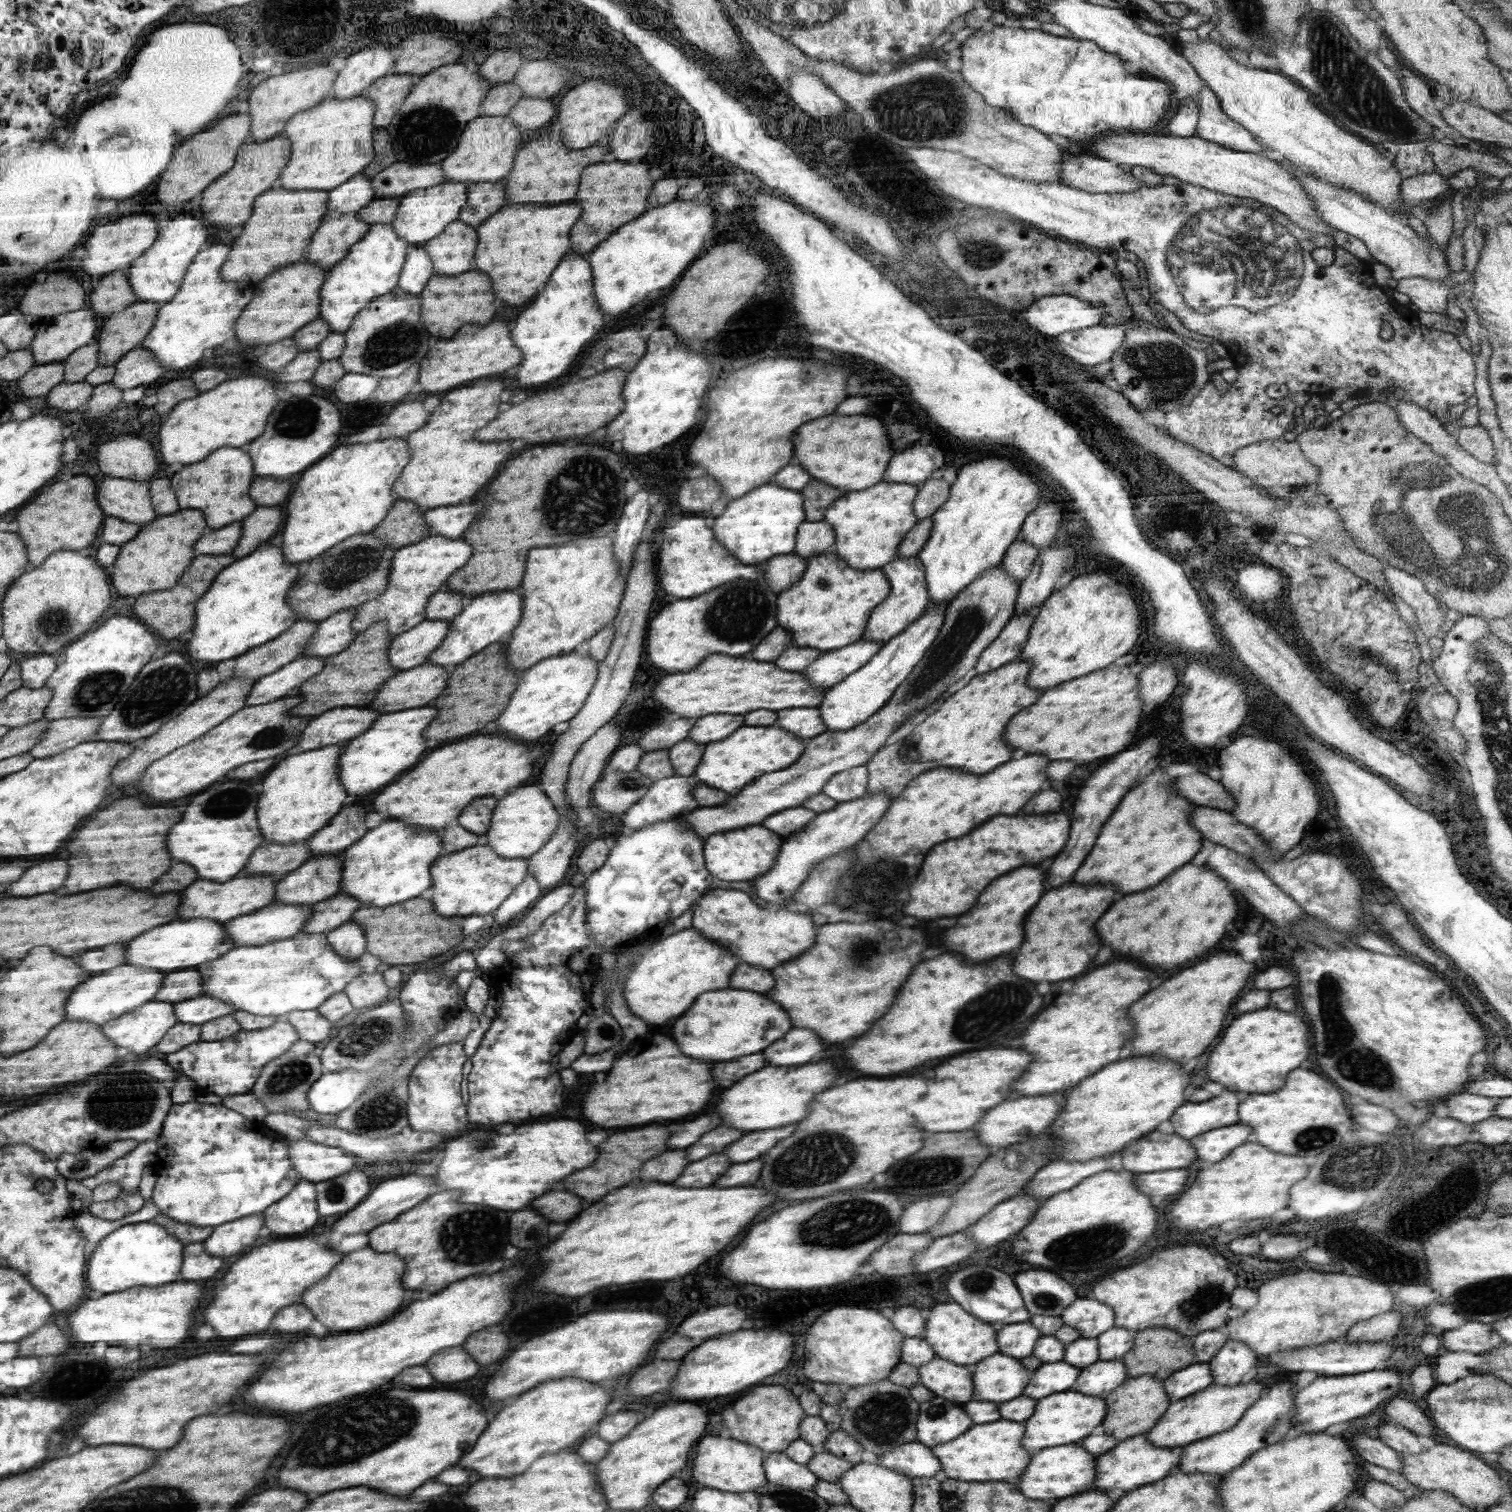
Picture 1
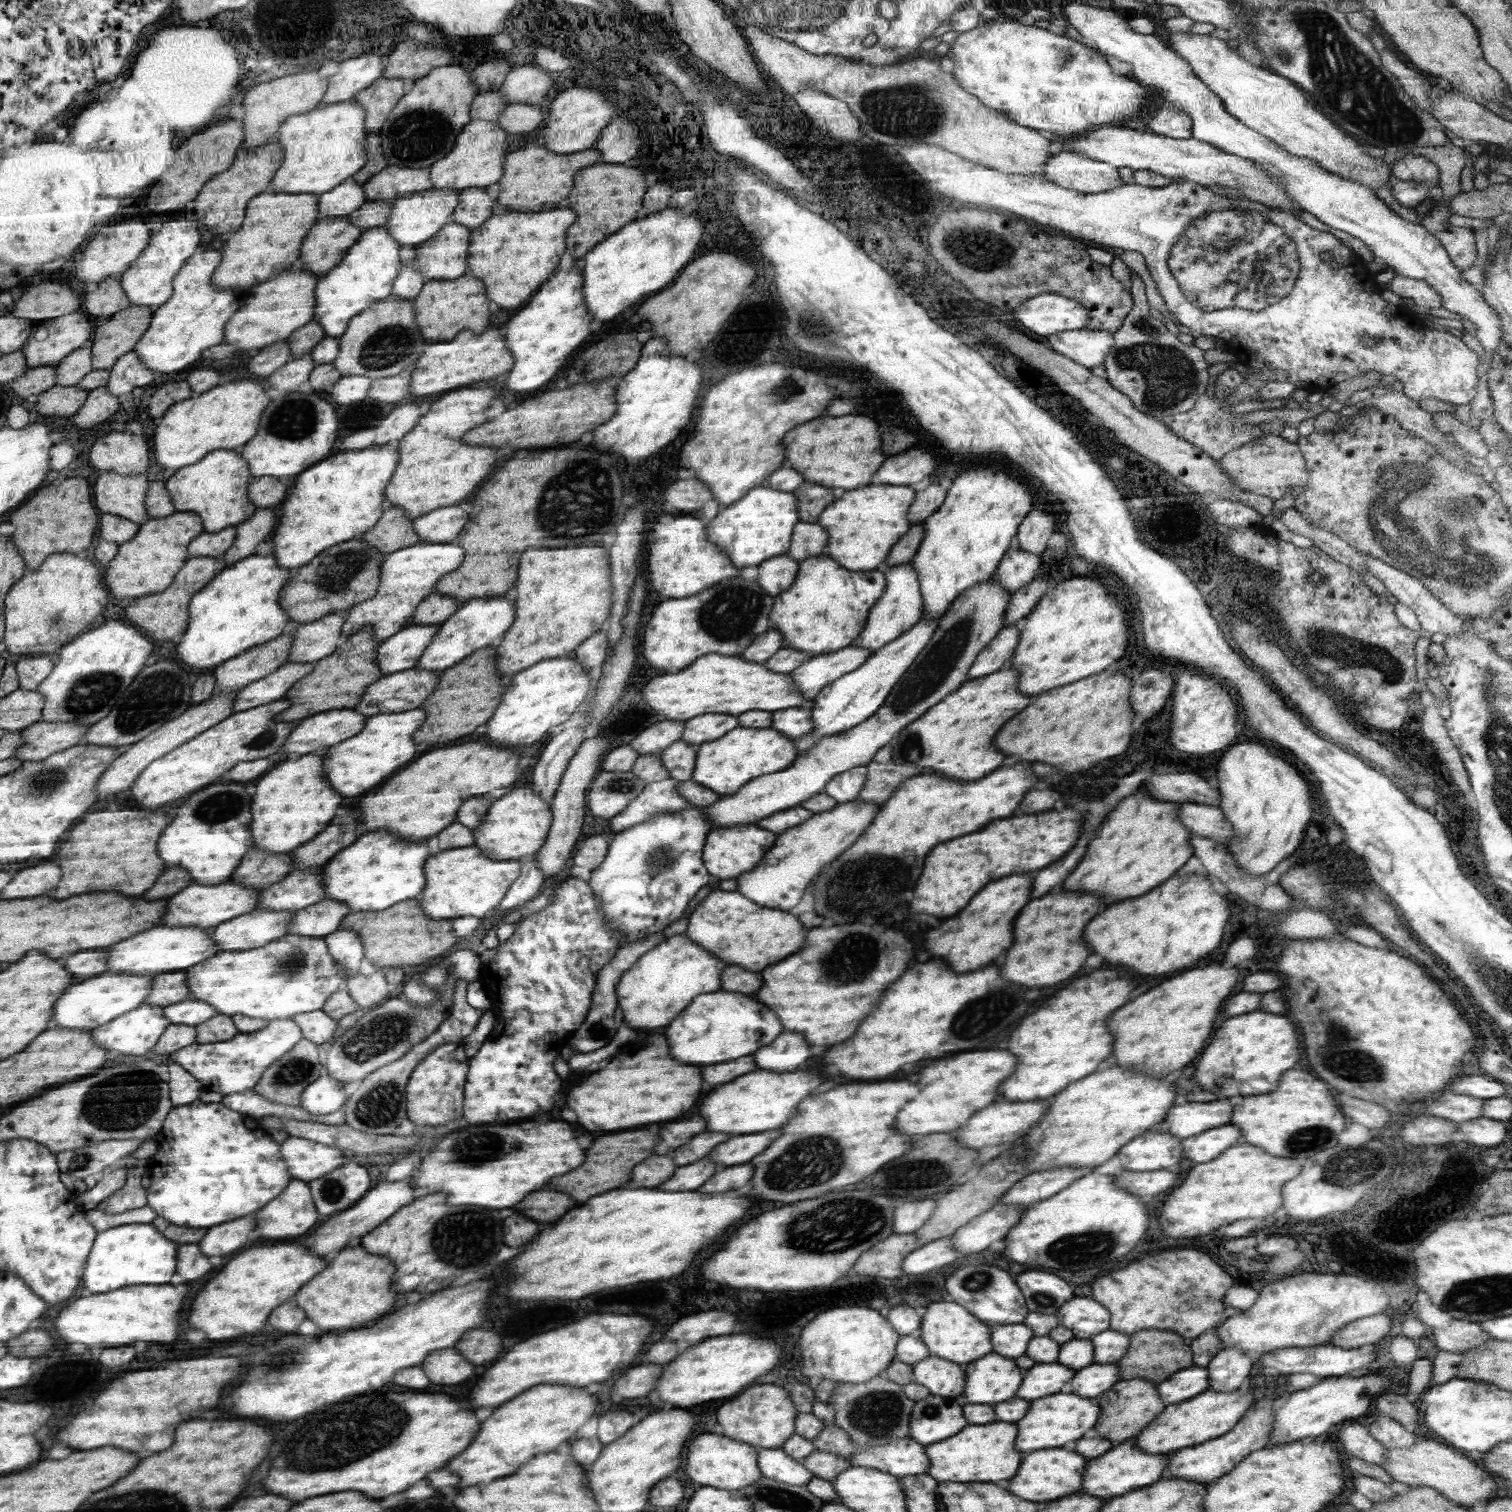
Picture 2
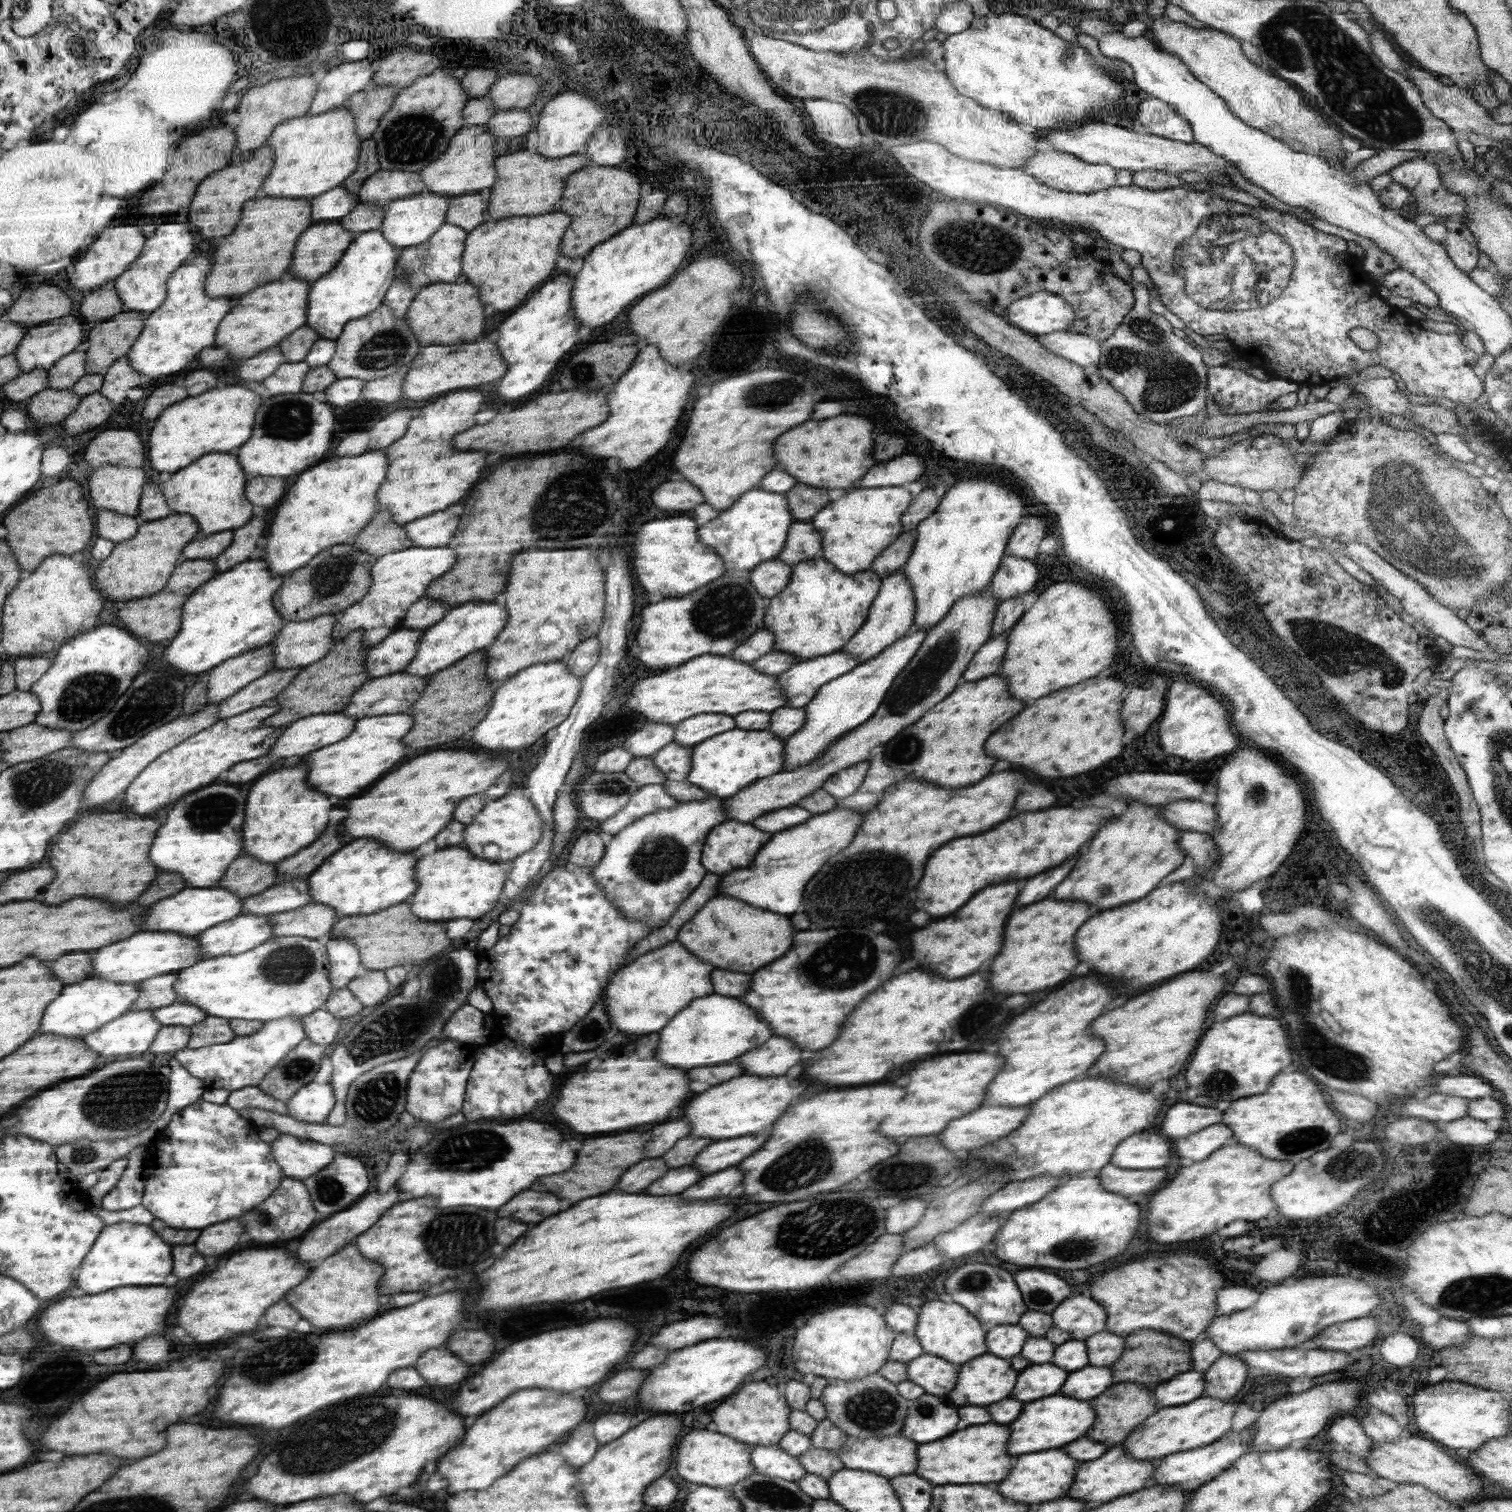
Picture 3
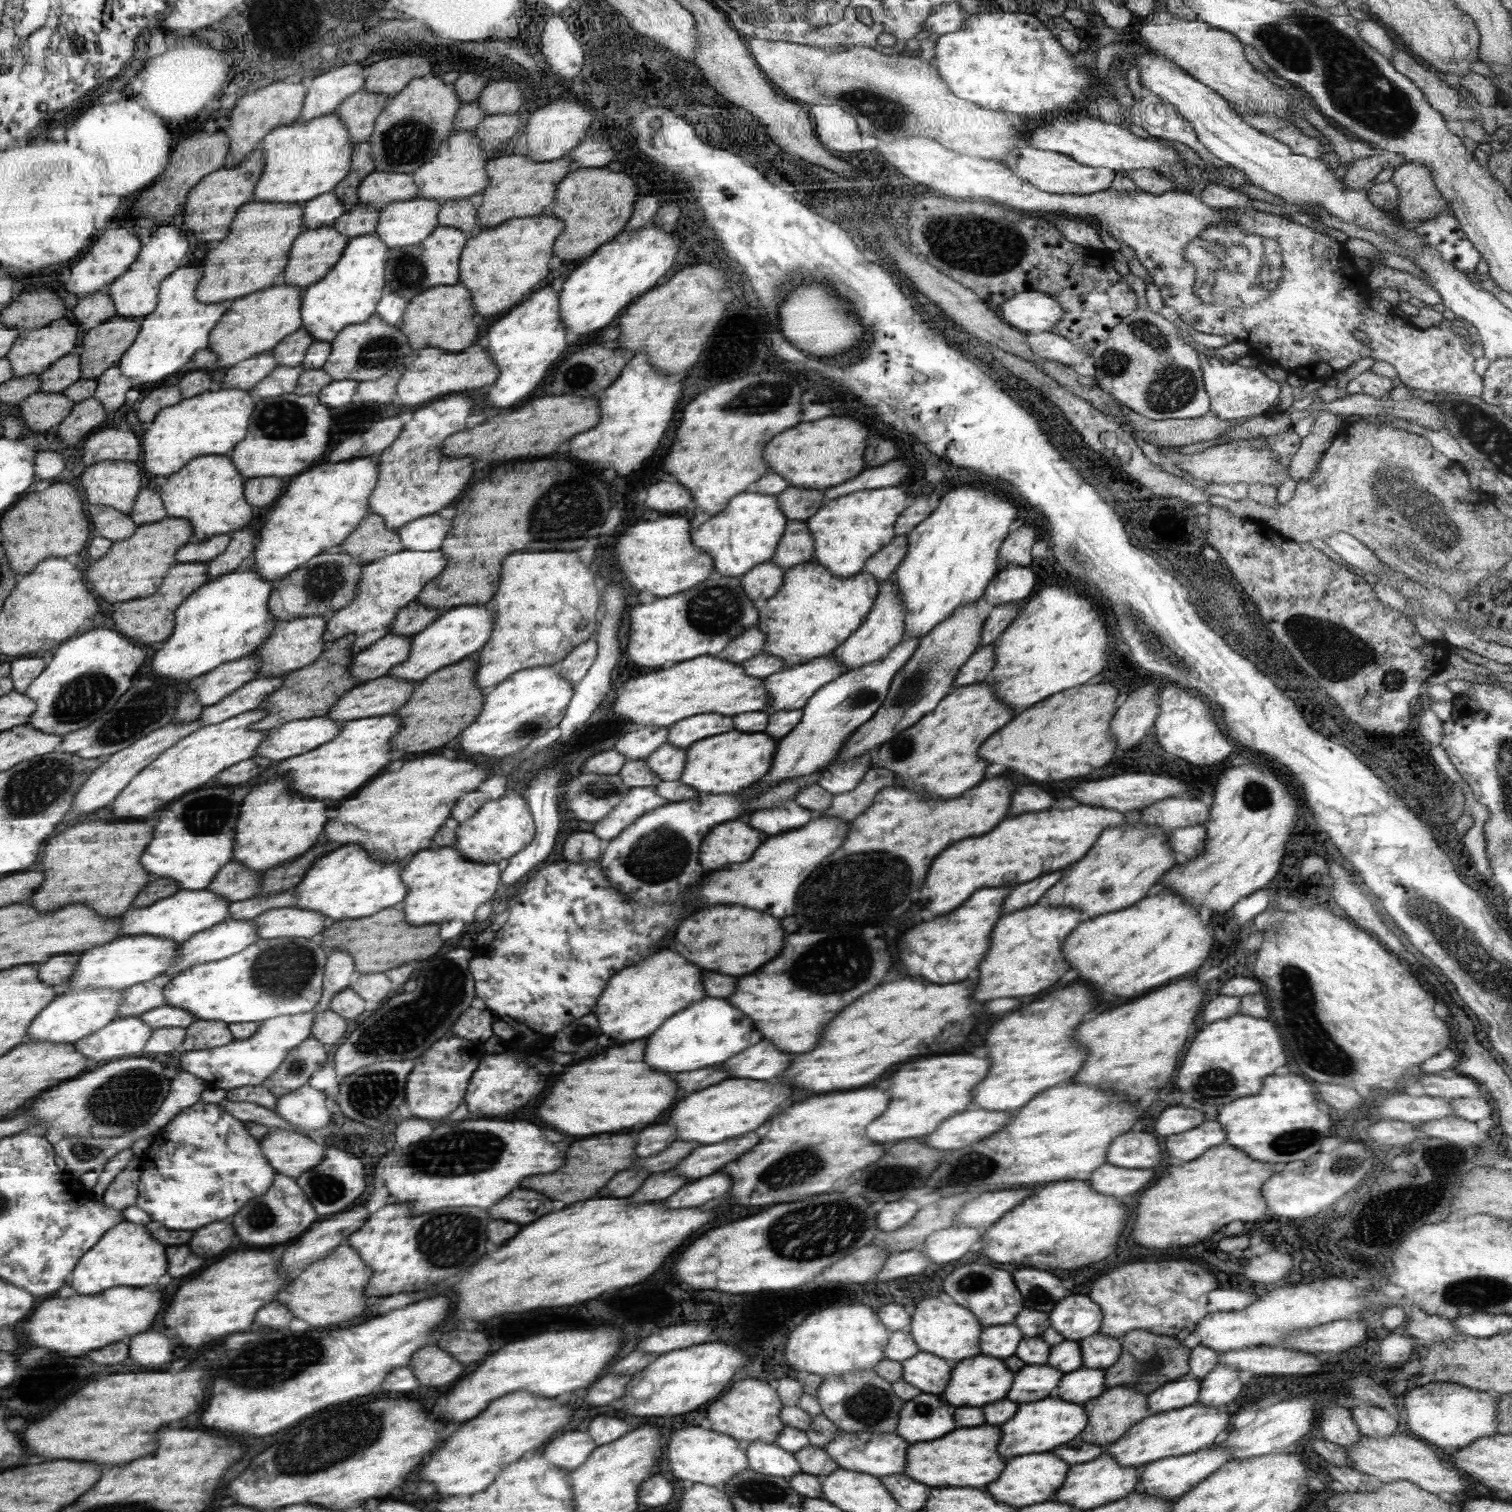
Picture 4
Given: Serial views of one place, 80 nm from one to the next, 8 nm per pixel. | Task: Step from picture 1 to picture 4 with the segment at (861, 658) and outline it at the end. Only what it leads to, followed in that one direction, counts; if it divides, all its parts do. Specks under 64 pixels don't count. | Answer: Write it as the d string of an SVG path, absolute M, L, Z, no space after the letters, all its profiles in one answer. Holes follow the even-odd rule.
M828 656L780 670L764 678L772 700L768 714L778 710L805 709L818 689L835 681L845 671L845 666L838 659Z

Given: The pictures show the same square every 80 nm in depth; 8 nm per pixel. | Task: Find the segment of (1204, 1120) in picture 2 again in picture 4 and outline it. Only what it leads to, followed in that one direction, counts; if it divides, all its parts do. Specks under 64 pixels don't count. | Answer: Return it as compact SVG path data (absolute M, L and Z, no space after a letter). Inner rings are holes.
M1170 1106L1160 1114L1154 1128L1158 1134L1170 1136L1170 1134L1182 1134L1186 1130L1192 1130L1194 1126L1200 1126L1204 1120L1206 1116L1200 1110L1186 1108L1186 1106Z

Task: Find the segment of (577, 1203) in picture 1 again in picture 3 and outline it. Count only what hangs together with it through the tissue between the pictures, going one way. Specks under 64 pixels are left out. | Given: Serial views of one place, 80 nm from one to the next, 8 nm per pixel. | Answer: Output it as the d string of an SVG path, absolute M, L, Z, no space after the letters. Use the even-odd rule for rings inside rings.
M526 1190L526 1194L518 1194L510 1206L502 1206L498 1214L518 1218L520 1222L542 1222L544 1218L560 1212L560 1198L550 1192Z

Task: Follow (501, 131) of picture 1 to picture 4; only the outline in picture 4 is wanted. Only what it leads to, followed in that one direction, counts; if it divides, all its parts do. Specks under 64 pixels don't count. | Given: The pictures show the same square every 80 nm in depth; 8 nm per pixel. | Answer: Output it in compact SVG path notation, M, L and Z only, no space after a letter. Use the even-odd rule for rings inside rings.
M456 131L441 142L439 151L420 169L412 172L420 190L420 198L428 200L453 201L469 199L470 196L483 192L490 184L488 162L484 150L480 147L480 139L474 131Z

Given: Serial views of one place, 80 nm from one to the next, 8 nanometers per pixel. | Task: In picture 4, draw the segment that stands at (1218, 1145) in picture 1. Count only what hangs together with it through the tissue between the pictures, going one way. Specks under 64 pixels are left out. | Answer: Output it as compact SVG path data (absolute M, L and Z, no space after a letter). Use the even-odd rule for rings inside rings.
M1210 1120L1194 1130L1182 1132L1178 1136L1176 1134L1168 1136L1164 1142L1164 1150L1172 1158L1180 1158L1180 1160L1190 1162L1194 1158L1200 1158L1208 1148L1218 1146L1226 1140L1226 1131L1220 1126L1220 1123L1217 1120L1214 1122Z

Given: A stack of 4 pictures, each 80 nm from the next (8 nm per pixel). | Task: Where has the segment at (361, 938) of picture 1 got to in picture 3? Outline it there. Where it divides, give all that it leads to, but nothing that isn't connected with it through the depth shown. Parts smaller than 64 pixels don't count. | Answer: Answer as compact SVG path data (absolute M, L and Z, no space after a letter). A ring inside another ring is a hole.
M338 937L330 938L325 945L330 961L330 982L334 983L334 990L338 990L348 986L354 979L362 974L361 952L359 946L356 946L349 938Z

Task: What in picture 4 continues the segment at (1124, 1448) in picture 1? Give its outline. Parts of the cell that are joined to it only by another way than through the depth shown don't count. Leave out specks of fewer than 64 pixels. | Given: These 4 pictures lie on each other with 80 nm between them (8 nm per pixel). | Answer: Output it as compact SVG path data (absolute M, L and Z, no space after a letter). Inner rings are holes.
M1108 1453L1102 1454L1100 1458L1096 1458L1094 1462L1086 1462L1086 1464L1078 1464L1078 1466L1070 1466L1066 1482L1062 1484L1062 1488L1056 1492L1054 1500L1072 1504L1078 1510L1090 1510L1090 1508L1098 1508L1102 1504L1114 1502L1126 1497L1131 1492L1136 1491L1139 1483L1140 1467L1131 1467L1119 1465L1118 1461Z

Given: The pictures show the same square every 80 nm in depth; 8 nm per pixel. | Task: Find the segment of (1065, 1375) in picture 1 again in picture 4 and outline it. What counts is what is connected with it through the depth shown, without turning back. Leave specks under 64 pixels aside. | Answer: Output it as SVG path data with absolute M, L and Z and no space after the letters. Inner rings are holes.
M1024 1366L1014 1378L1012 1390L1008 1398L1014 1402L1036 1402L1038 1398L1046 1398L1060 1382L1062 1372L1052 1366Z

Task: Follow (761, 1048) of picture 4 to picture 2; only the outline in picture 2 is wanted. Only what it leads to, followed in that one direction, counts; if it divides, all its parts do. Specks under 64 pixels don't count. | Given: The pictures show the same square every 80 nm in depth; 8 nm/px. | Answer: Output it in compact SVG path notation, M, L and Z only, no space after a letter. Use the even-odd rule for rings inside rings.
M796 1032L780 1034L770 1046L764 1046L762 1050L758 1050L758 1054L754 1054L758 1068L774 1070L774 1072L794 1070L810 1062L812 1058L814 1056L810 1052L810 1044L802 1034Z

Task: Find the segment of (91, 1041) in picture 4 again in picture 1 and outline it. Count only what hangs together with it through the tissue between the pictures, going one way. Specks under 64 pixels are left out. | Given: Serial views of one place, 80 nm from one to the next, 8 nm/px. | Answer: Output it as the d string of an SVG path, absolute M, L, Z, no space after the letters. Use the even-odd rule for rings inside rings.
M150 1001L112 1021L105 1022L101 1027L103 1033L124 1050L130 1048L134 1054L144 1054L152 1046L156 1046L172 1028L178 1024L175 1003Z

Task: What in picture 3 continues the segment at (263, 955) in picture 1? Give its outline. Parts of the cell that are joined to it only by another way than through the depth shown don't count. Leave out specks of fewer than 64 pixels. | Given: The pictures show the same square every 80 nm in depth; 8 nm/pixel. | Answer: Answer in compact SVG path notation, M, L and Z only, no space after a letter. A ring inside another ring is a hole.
M273 936L265 944L244 954L222 955L205 958L194 966L176 973L175 991L179 1000L196 1004L210 1016L220 1018L244 1018L244 1020L268 1021L286 1017L305 1017L325 1008L325 1002L334 992L330 982L330 961L327 948L316 939L306 937Z

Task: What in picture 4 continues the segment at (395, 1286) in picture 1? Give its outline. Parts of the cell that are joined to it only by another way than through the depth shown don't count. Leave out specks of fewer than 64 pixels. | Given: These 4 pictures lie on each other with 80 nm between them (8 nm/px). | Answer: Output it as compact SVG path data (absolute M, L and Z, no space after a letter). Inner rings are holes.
M340 1246L336 1252L332 1252L320 1262L314 1262L300 1276L296 1276L290 1282L290 1286L286 1286L282 1294L278 1294L278 1300L290 1306L296 1318L302 1318L312 1326L340 1324L344 1320L360 1316L368 1308L364 1288L370 1276L372 1276L372 1270L362 1262L358 1252L352 1246Z

